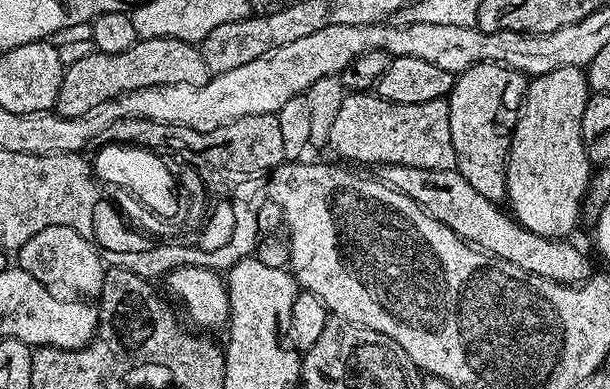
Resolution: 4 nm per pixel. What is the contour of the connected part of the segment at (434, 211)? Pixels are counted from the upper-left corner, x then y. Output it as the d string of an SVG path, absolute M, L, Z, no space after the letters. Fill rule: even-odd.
M405 165L384 166L382 171L383 182L417 201L417 205L425 208L428 215L441 221L441 225L453 229L453 233L457 233L459 238L480 251L496 255L505 261L513 261L513 265L521 265L521 269L532 271L534 275L540 275L554 283L582 285L591 278L591 259L581 248L567 243L571 241L566 238L546 239L532 231L526 231L498 202L481 197L458 171L417 169Z

